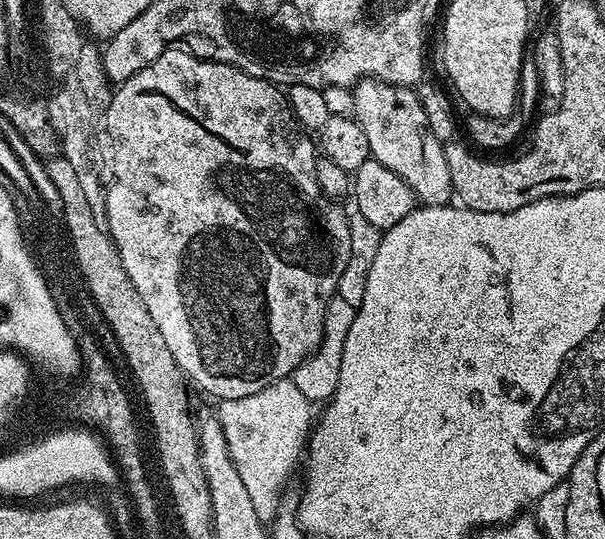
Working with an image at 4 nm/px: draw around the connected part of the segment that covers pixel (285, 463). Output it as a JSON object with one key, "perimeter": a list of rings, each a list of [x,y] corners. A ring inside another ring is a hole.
{"perimeter":[[[288,377],[265,385],[265,389],[257,389],[257,393],[249,393],[249,397],[222,400],[218,406],[217,418],[229,445],[229,457],[233,457],[233,465],[237,465],[237,473],[249,492],[253,509],[257,509],[259,519],[274,520],[281,507],[279,494],[283,491],[283,482],[304,454],[313,427],[313,403]]]}

